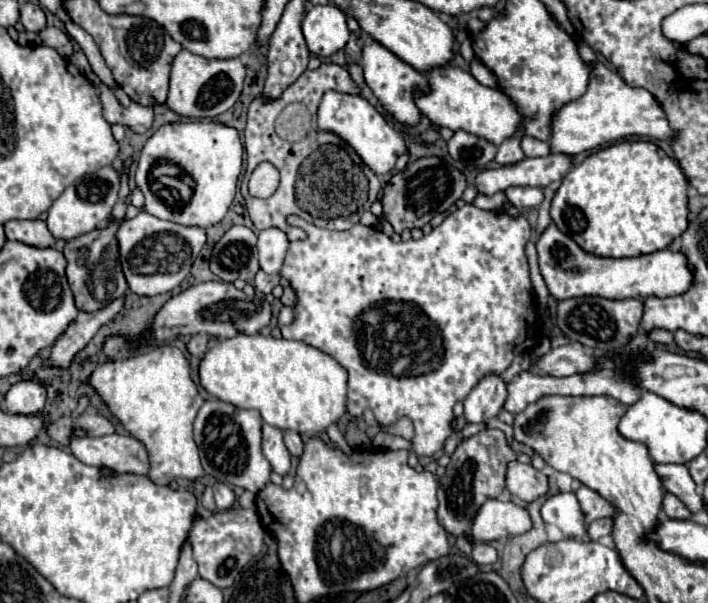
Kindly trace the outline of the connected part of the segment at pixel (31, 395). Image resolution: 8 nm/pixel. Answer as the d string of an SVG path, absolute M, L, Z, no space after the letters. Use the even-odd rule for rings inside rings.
M20 381L6 393L4 409L14 415L38 415L46 403L46 389L34 381Z

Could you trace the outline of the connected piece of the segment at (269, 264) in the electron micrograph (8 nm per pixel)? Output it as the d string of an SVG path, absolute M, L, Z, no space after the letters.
M268 227L258 231L258 253L260 253L260 269L268 275L280 271L284 255L288 251L288 237L278 227Z

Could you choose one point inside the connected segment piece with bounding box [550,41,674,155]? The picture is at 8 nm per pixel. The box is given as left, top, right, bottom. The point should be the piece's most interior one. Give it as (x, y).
(610, 109)

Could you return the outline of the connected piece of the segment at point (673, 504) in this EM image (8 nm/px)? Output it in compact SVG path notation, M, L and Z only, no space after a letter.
M666 493L664 495L664 503L662 503L666 515L670 519L692 519L692 511L672 493Z

